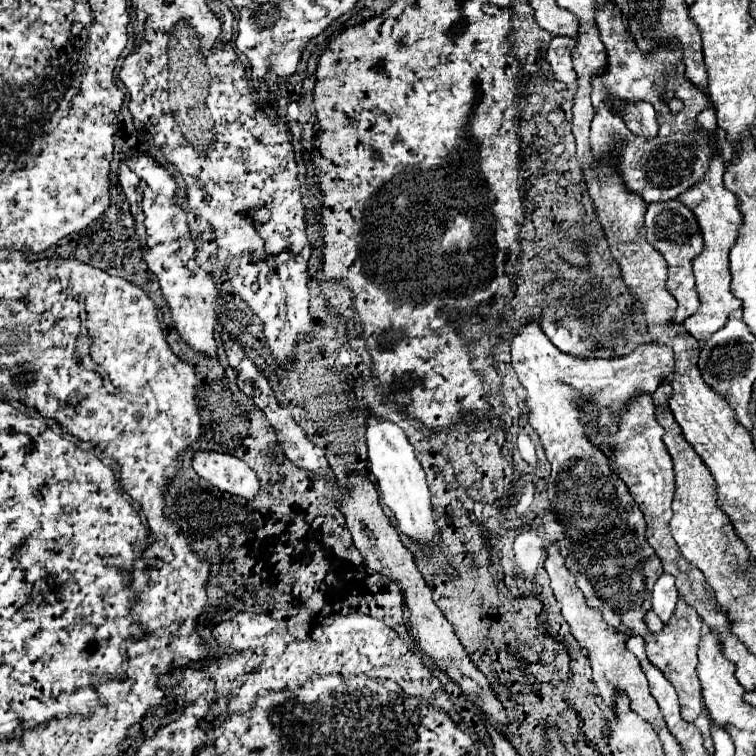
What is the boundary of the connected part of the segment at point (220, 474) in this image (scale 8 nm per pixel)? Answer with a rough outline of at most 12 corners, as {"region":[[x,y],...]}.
{"region":[[193,452],[195,472],[253,500],[255,472],[233,454]]}

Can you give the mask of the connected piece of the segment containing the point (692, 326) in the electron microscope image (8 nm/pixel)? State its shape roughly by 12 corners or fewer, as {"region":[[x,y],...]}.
{"region":[[717,152],[709,172],[681,192],[703,250],[693,260],[701,306],[685,318],[699,342],[741,308],[729,250],[741,226]]}

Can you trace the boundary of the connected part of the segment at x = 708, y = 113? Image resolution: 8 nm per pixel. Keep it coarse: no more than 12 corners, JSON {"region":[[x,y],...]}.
{"region":[[713,104],[697,116],[697,128],[717,132],[717,118]]}

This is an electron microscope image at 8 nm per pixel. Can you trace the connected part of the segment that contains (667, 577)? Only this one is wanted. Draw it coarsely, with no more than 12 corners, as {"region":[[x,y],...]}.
{"region":[[663,572],[653,588],[652,609],[669,622],[677,604],[675,578]]}

